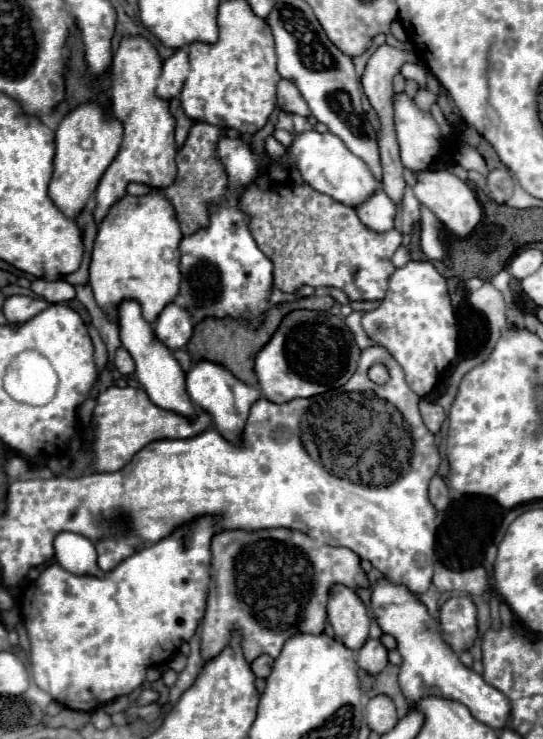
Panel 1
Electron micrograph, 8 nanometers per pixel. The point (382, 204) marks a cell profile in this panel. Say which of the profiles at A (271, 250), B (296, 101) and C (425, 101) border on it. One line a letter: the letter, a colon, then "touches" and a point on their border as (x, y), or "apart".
A: touches (368, 226)
B: apart
C: apart

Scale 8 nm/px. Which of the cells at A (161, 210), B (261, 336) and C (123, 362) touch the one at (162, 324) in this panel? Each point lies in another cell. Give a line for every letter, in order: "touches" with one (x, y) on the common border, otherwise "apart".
A: touches (162, 310)
B: touches (190, 337)
C: apart

